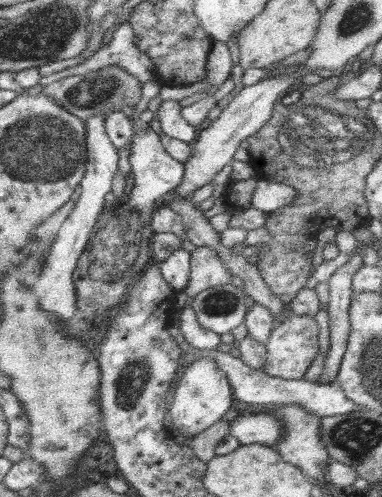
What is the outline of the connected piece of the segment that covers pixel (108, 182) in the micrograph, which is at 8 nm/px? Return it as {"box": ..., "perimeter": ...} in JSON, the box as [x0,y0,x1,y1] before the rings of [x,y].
{"box":[34,104,134,320],"perimeter":[[[116,104],[110,110],[104,110],[96,116],[84,119],[86,125],[86,148],[88,150],[88,162],[86,162],[86,172],[80,181],[82,194],[75,203],[75,208],[72,210],[70,217],[64,222],[64,225],[59,229],[58,237],[50,248],[50,254],[45,261],[41,278],[34,282],[34,297],[38,299],[38,307],[50,313],[58,315],[63,320],[68,320],[76,315],[78,310],[78,297],[76,297],[76,287],[74,287],[73,273],[77,263],[82,257],[82,252],[88,247],[88,242],[92,237],[92,230],[99,222],[99,219],[104,216],[105,196],[111,191],[112,180],[119,171],[118,169],[118,149],[110,140],[108,134],[105,133],[104,117],[110,111],[122,111],[127,115],[132,115],[134,107],[120,106]]]}

